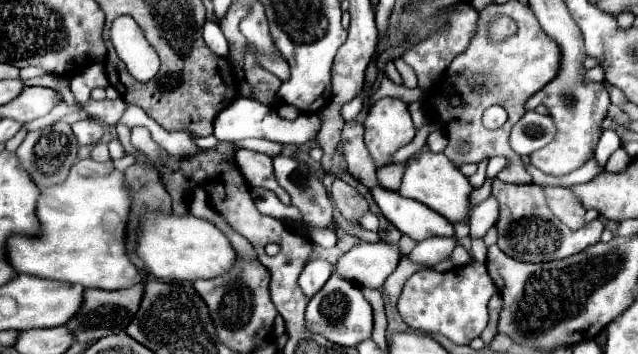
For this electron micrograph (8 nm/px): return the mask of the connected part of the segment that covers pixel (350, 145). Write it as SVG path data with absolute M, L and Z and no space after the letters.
M345 124L343 126L343 158L347 162L349 172L367 188L377 186L377 174L375 174L375 162L371 162L371 156L367 154L367 148L363 144L363 126L361 124Z

